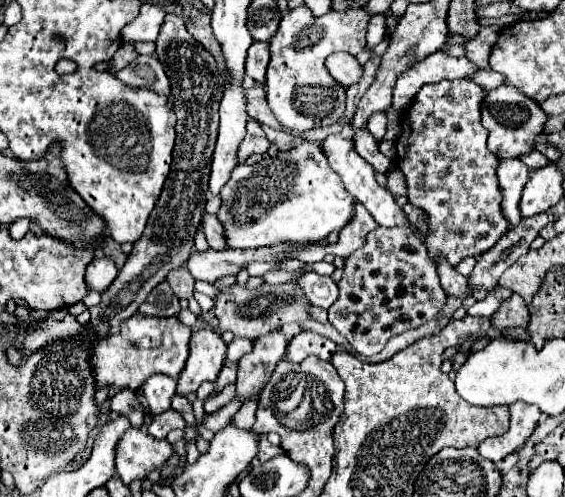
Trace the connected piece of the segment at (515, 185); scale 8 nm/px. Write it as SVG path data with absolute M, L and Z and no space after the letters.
M520 158L500 160L498 182L502 190L502 214L504 218L508 218L510 228L514 228L522 220L518 204L526 180L528 180L528 166Z

